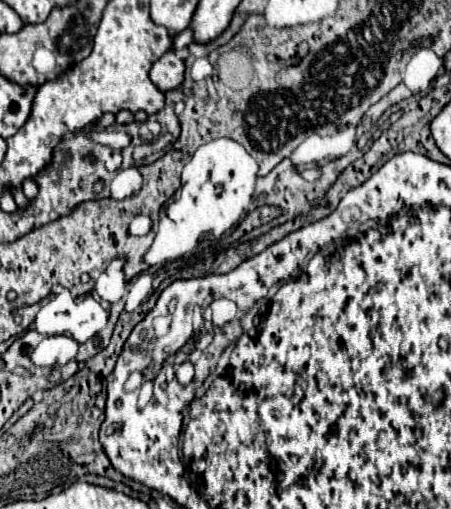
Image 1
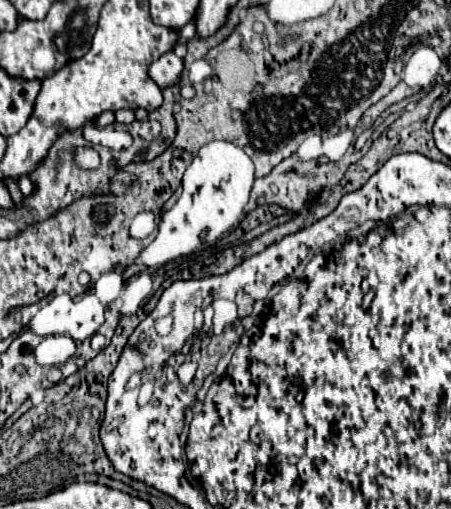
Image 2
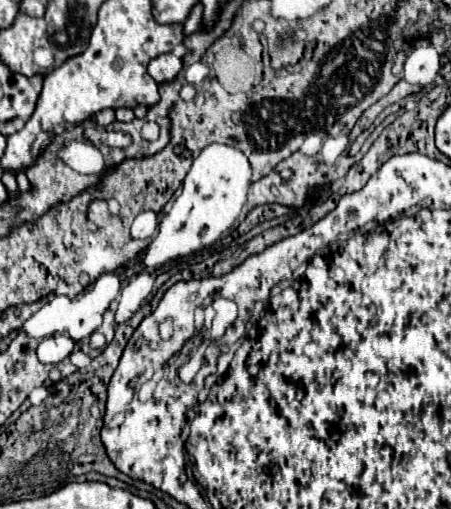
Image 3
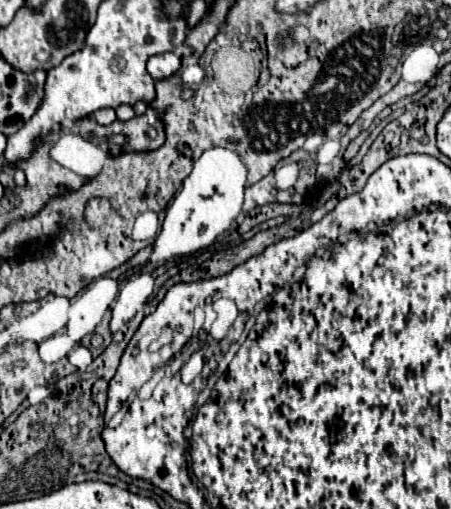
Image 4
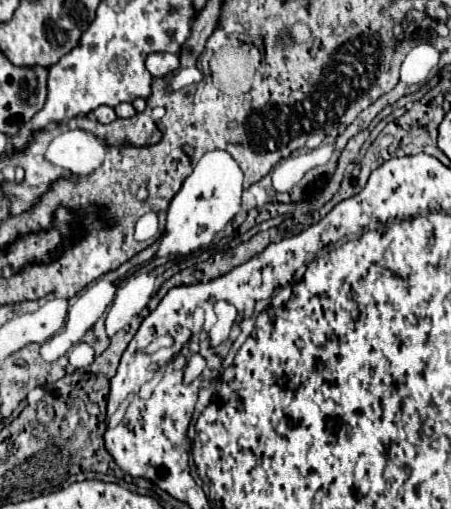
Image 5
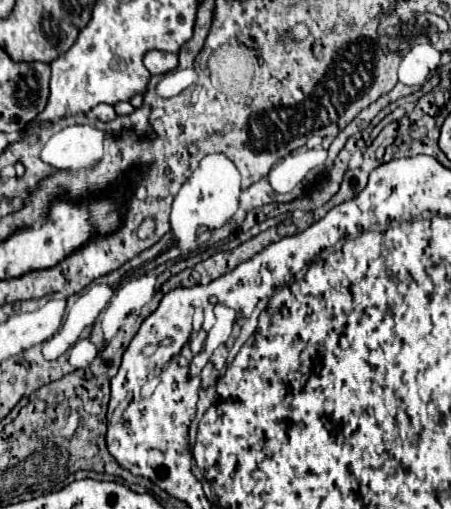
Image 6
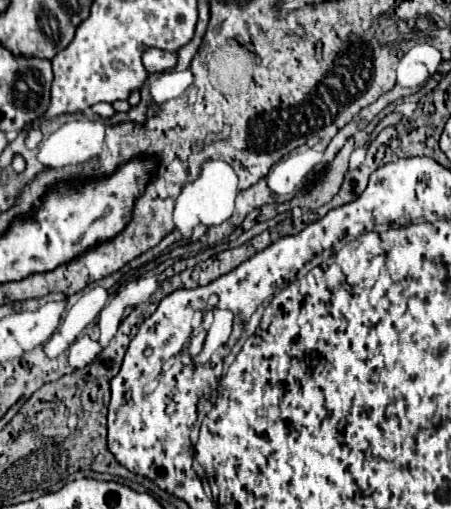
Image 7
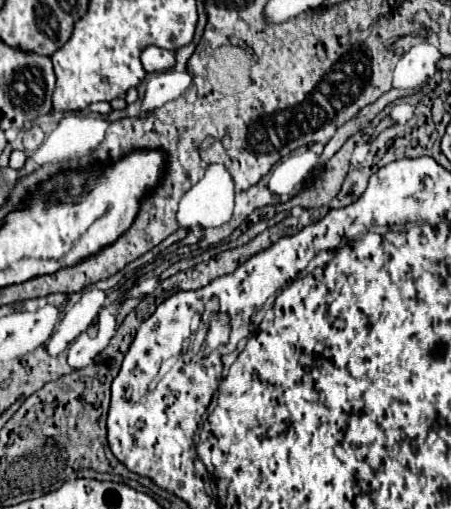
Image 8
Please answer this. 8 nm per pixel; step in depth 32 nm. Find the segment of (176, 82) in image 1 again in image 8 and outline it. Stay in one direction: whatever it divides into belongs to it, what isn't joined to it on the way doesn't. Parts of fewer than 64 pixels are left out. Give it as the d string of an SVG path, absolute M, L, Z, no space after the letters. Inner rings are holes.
M148 46L144 48L144 52L140 54L142 66L146 72L162 72L162 70L170 70L174 66L174 52L168 52L164 48L156 48L156 46Z

